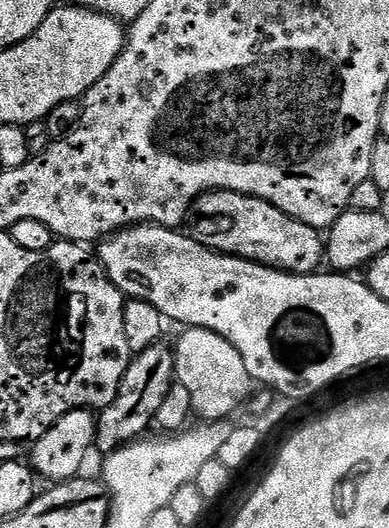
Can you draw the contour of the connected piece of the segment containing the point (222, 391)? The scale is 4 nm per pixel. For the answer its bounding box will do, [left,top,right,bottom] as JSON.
[174,328,254,423]

